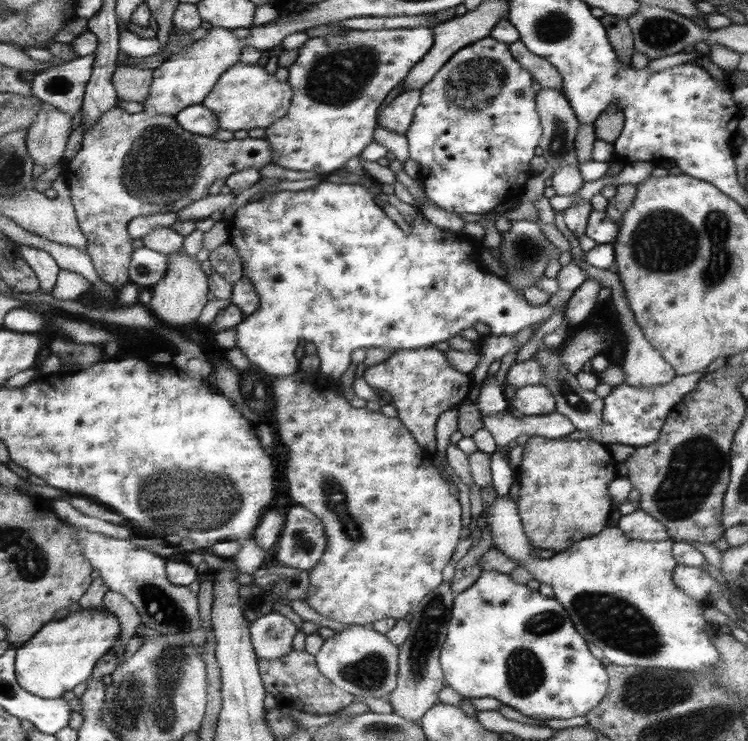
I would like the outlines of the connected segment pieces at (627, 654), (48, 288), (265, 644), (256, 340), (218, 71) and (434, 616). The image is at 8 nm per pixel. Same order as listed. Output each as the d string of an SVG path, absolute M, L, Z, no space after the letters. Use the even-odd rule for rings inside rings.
M514 495L497 496L482 514L494 539L493 548L516 560L518 567L530 572L532 579L538 581L540 585L550 584L552 591L555 592L555 599L567 609L580 636L602 649L604 657L612 664L694 671L712 676L712 680L715 681L715 664L720 660L720 653L704 632L702 618L704 602L698 604L700 600L694 600L680 591L679 586L675 584L676 565L672 557L674 541L631 540L622 529L606 527L599 535L572 544L566 551L554 554L552 559L543 559L532 556L534 547L525 536L522 518L519 516L518 505L514 504L514 499Z
M13 242L16 249L22 255L24 262L36 273L39 280L39 291L43 293L52 292L58 280L61 268L57 265L51 254L38 250L24 244Z
M273 610L252 622L250 628L250 640L257 658L282 658L294 650L292 642L299 629L290 618Z
M323 181L315 187L302 191L281 191L273 194L266 194L263 199L241 206L235 212L233 218L228 222L228 244L238 253L242 265L243 278L247 278L254 287L260 306L250 316L235 326L237 330L237 345L246 354L250 363L268 375L292 376L300 369L300 360L296 358L298 342L312 342L317 348L317 355L321 360L319 370L322 376L328 376L330 380L341 380L341 377L348 370L351 364L351 356L358 348L392 348L395 351L408 351L416 348L432 347L437 342L444 342L456 335L465 328L473 327L478 321L489 326L489 334L492 336L510 336L516 334L522 328L544 322L552 316L555 311L550 304L534 307L528 304L524 296L520 296L506 280L493 268L488 260L486 249L480 243L480 239L468 236L461 231L444 230L432 224L423 215L423 219L415 219L409 234L404 233L394 220L390 219L374 201L374 193L366 187L358 184L330 183Z
M212 27L208 35L194 42L186 51L172 55L162 66L154 70L152 88L148 98L142 102L143 111L148 114L169 114L176 116L184 108L200 105L216 88L224 72L240 62L242 42L232 30Z
M443 583L427 595L414 609L408 639L399 646L398 686L388 697L388 702L396 716L402 716L414 724L417 724L426 712L439 702L438 692L442 690L446 678L443 675L440 654L450 629L454 596L451 583Z

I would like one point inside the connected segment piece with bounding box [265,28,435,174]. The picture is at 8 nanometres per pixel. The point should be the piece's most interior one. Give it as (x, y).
(339, 82)

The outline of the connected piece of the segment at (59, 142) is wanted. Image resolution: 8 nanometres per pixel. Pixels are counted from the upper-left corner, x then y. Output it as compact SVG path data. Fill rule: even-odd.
M46 106L27 128L27 151L34 165L45 170L64 162L64 152L71 136L72 118L58 108Z

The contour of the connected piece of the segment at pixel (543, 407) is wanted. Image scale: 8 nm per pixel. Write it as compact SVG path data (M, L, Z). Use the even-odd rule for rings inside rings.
M542 384L526 385L516 389L510 408L530 417L547 415L556 410L555 395Z

